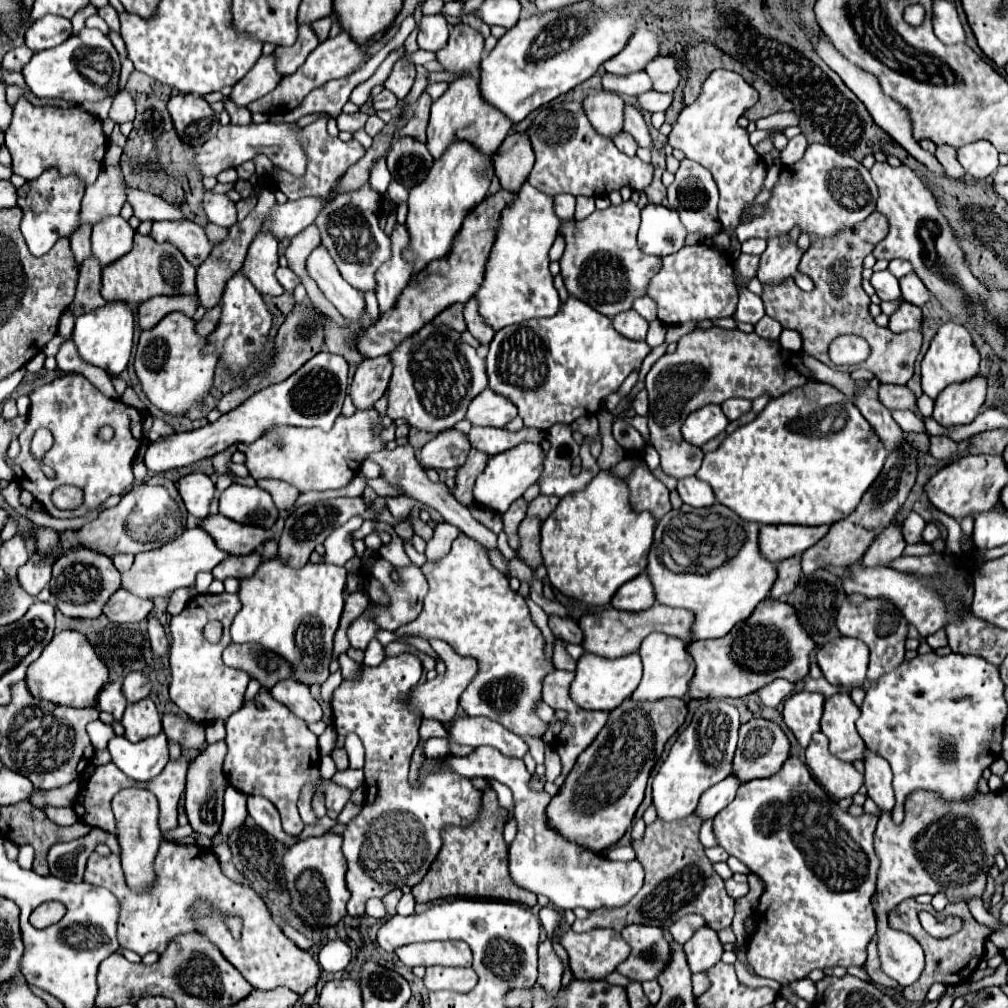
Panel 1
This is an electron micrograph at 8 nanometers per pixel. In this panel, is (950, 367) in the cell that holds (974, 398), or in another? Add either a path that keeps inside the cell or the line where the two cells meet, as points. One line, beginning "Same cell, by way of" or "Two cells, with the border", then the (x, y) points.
Two cells, with the border (935, 400), (940, 395), (940, 392), (943, 392), (944, 388), (947, 388), (950, 384), (963, 382), (979, 375)

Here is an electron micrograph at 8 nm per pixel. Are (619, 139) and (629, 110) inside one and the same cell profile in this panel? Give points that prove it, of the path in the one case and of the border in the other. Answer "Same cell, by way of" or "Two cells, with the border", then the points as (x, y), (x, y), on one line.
Two cells, with the border (623, 129), (626, 132), (629, 132), (629, 135), (633, 136), (633, 139), (636, 140), (639, 147)

